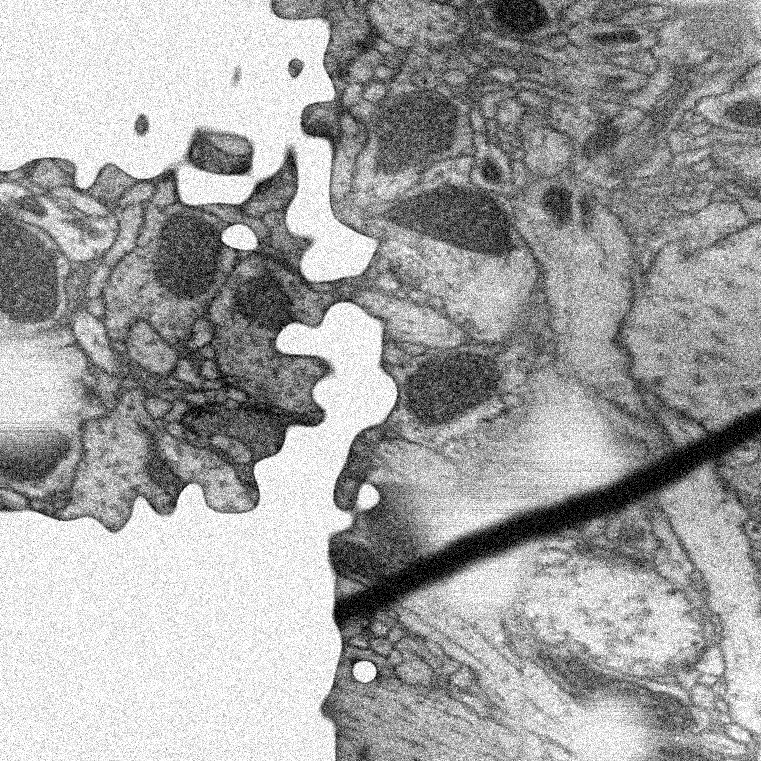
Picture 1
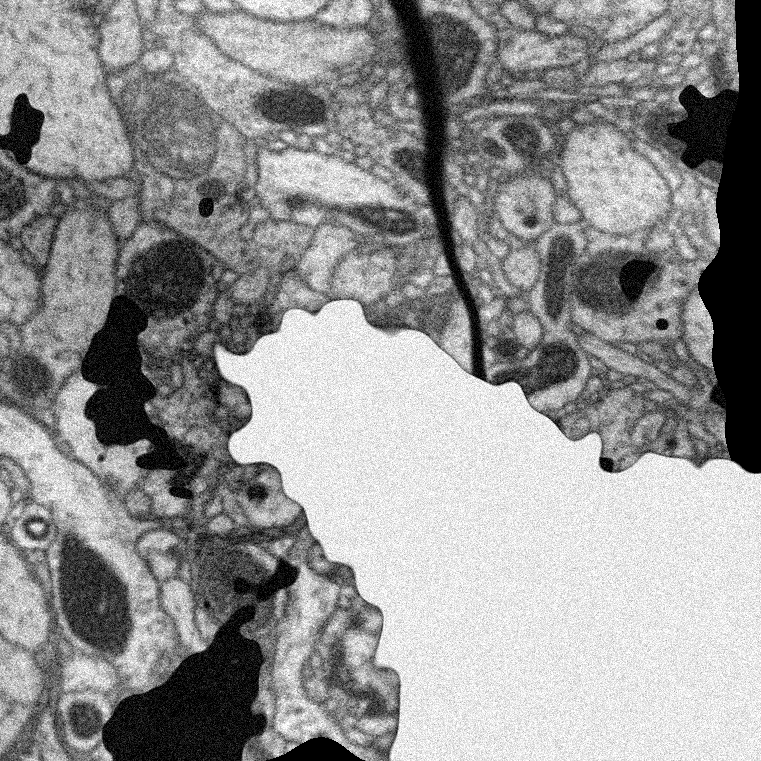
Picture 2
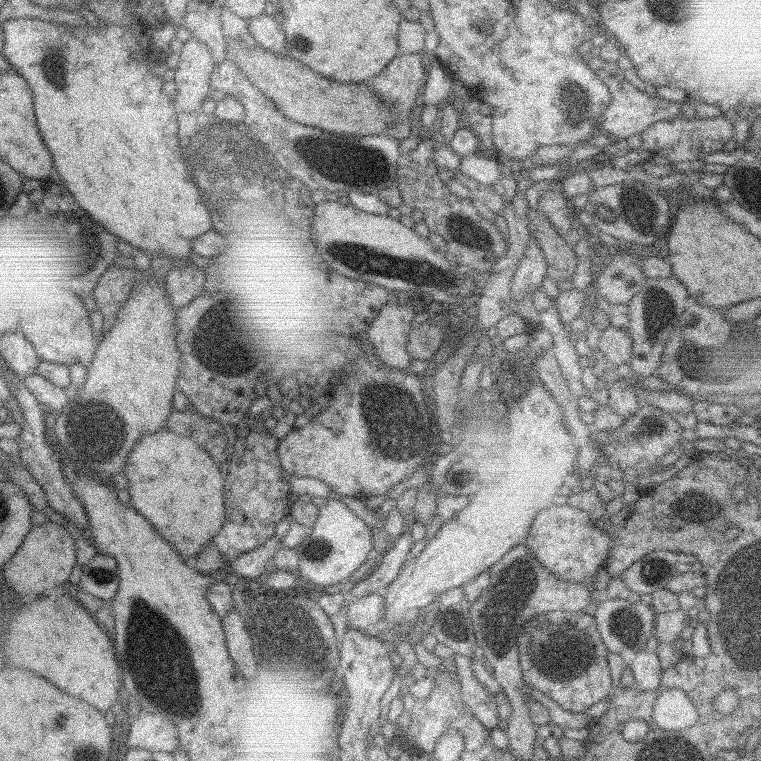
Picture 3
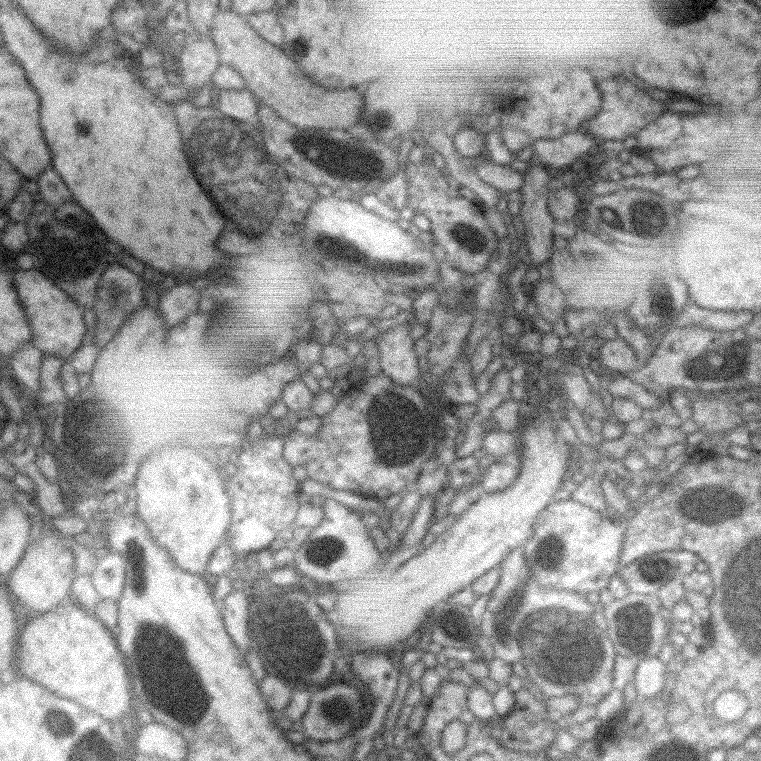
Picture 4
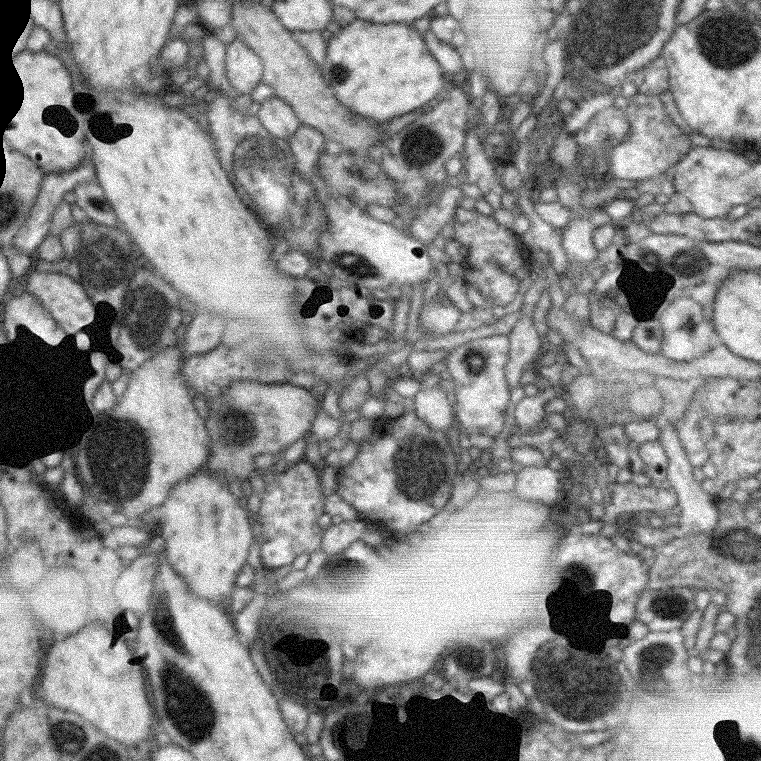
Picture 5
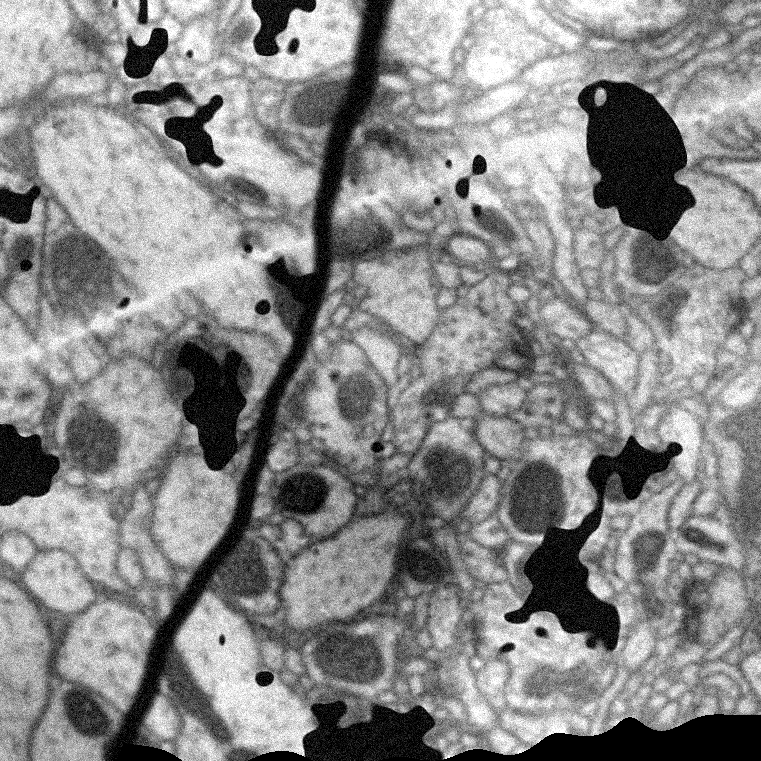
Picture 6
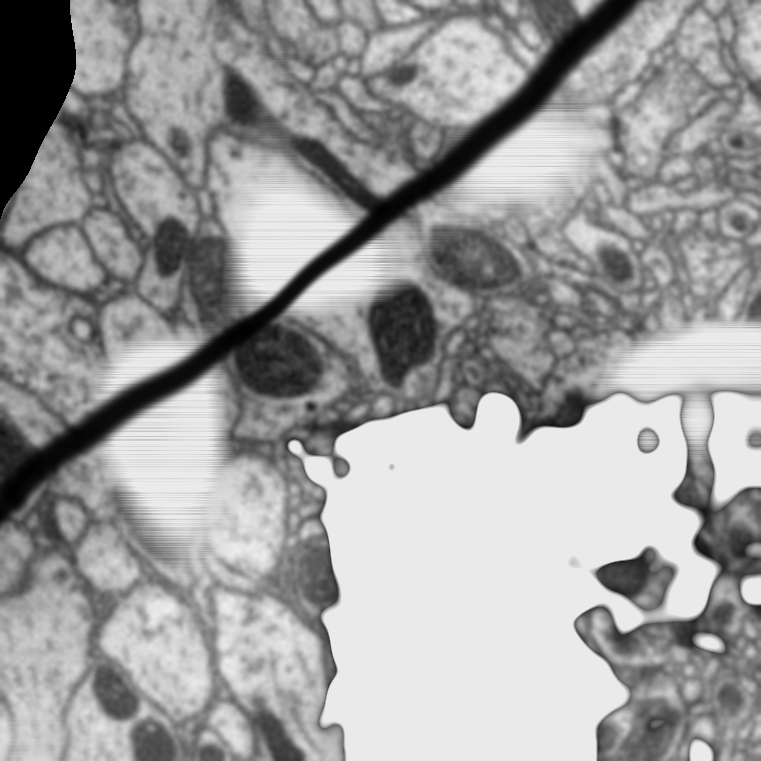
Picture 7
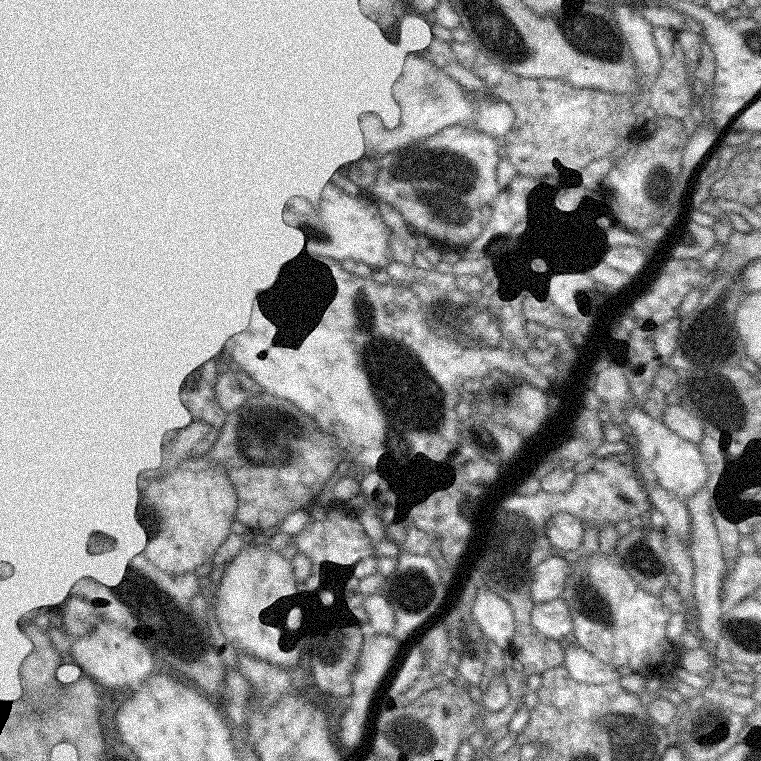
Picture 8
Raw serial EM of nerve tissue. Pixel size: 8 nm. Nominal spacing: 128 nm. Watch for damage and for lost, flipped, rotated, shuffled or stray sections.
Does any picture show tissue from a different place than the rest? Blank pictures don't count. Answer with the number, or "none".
1

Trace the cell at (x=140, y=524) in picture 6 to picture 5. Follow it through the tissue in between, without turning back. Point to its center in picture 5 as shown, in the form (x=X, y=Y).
(x=133, y=591)

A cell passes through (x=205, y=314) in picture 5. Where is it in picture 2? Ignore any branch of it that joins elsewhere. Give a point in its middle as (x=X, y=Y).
(x=124, y=216)

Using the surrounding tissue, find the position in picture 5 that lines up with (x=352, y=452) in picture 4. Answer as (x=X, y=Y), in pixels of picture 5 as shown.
(x=374, y=477)

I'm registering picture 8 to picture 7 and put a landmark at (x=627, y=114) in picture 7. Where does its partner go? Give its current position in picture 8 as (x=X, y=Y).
(x=611, y=174)

